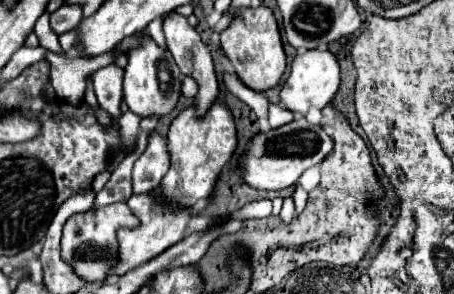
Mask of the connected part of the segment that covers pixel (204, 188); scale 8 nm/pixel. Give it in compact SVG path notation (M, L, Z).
M218 98L218 102L210 108L210 112L204 118L196 118L194 108L184 110L180 116L174 118L168 130L170 170L162 178L160 186L154 190L154 196L158 196L158 200L170 198L170 204L194 208L198 200L210 196L220 176L220 170L230 162L234 150L236 150L236 126L222 98Z

